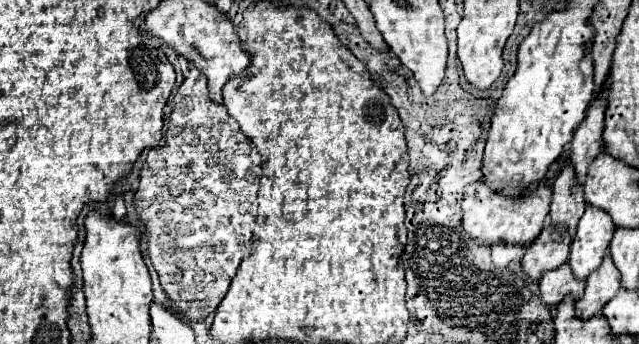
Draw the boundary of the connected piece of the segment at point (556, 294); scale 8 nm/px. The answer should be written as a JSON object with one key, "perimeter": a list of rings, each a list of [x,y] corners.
{"perimeter":[[[566,263],[560,269],[552,269],[550,273],[544,273],[540,277],[540,297],[554,313],[564,295],[574,295],[574,299],[580,299],[584,285],[586,281],[578,281],[574,273],[570,273],[570,265]]]}

